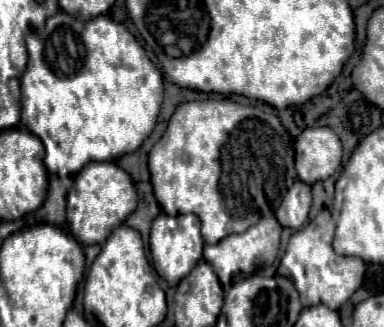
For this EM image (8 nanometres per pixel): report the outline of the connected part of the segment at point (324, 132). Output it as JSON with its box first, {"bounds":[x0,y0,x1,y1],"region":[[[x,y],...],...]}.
{"bounds":[296,126,342,182],"region":[[[328,126],[306,128],[296,138],[296,172],[302,182],[330,178],[342,164],[340,138]]]}

